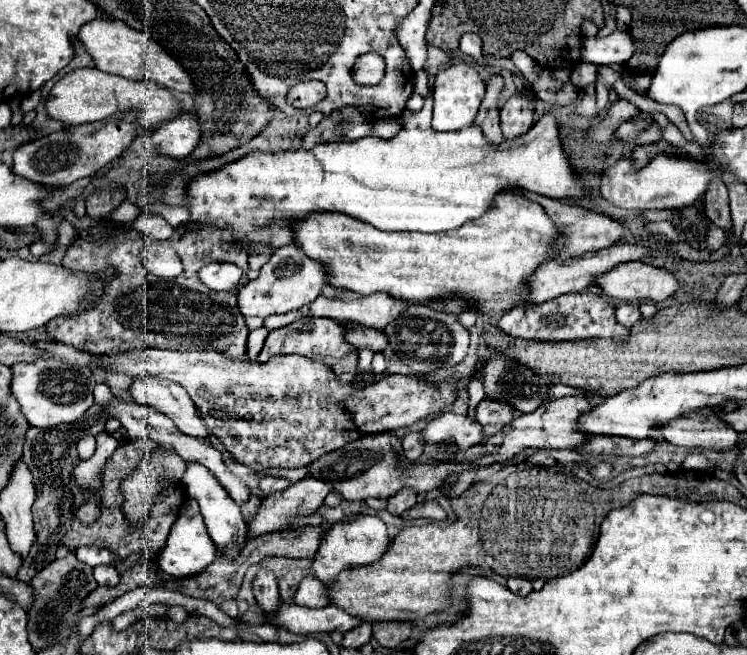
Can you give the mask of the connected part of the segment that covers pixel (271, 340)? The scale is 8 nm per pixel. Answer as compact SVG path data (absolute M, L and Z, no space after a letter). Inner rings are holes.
M303 317L287 327L275 329L267 335L265 345L259 353L259 363L265 363L271 359L271 355L303 355L311 359L323 361L331 371L335 371L339 381L351 383L357 375L357 351L347 345L345 331L337 321L331 319L319 319L319 317Z

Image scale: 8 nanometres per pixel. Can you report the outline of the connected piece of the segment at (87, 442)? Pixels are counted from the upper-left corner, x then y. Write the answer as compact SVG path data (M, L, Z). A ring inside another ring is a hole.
M83 437L79 443L77 443L77 451L79 451L79 457L85 461L89 459L93 453L95 453L95 437Z

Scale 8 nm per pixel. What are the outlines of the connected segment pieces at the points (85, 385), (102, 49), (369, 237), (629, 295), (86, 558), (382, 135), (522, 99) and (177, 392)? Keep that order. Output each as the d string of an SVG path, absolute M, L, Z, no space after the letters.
M39 357L35 363L17 363L11 369L13 369L13 383L11 383L13 395L19 399L21 411L33 427L49 429L59 423L75 423L93 405L93 387L97 381L87 367L73 367L51 357Z
M95 19L81 29L79 39L85 45L87 53L93 57L97 69L105 73L121 75L127 79L147 79L161 87L195 95L195 85L193 79L187 77L187 71L171 55L167 55L167 51L155 39L147 37L143 31L127 27L119 19L117 21Z
M505 191L503 195L495 195L495 207L491 207L491 211L487 211L487 215L481 215L479 219L473 219L471 223L465 223L463 227L457 227L457 229L451 229L451 231L443 231L443 233L413 233L413 231L403 231L403 233L385 233L385 231L379 231L377 227L371 227L369 223L363 223L359 219L351 219L349 215L343 215L343 213L311 213L303 219L297 219L293 221L293 243L311 259L315 259L317 263L321 263L325 269L327 269L327 283L335 289L347 289L347 291L353 291L353 293L359 293L359 295L373 295L377 291L385 291L389 295L393 295L395 299L407 299L411 303L427 303L431 299L437 299L437 297L443 297L443 295L465 295L469 299L475 301L475 309L479 313L485 313L485 315L499 315L499 313L505 313L509 311L513 305L517 305L519 301L525 301L527 297L527 277L539 267L539 263L547 261L553 257L553 251L555 251L555 239L557 239L557 227L555 223L551 221L551 217L543 211L541 205L525 199L523 195L519 193L513 193L513 191Z
M641 261L621 263L619 267L607 271L607 275L599 275L593 285L597 285L605 295L625 303L661 303L673 297L679 289L673 273Z
M79 547L75 549L75 555L79 561L87 563L89 567L97 567L103 563L115 563L115 555L109 549L101 549L101 547Z
M393 117L375 119L373 121L373 135L379 137L379 139L389 139L389 137L395 137L399 127L403 127L401 119L393 119Z
M525 87L525 91L513 95L501 109L501 129L505 139L515 139L515 135L523 135L533 127L533 91Z
M137 379L131 385L131 395L137 403L171 417L185 435L203 439L205 443L217 447L215 441L209 441L211 431L207 431L203 419L197 417L195 405L183 387L165 379Z

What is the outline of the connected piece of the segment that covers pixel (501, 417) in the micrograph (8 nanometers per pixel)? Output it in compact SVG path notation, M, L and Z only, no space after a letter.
M483 399L475 409L475 419L483 425L485 437L491 437L497 431L501 431L513 417L515 417L513 407L501 401Z

